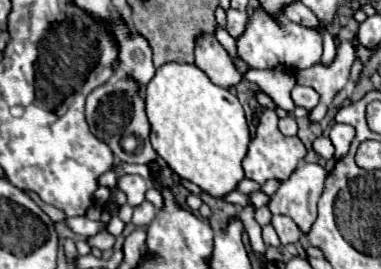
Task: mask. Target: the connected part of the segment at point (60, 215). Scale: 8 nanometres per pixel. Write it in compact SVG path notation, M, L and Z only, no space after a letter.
M30 194L30 196L34 196L34 202L54 220L54 222L66 222L66 214L60 210L60 208L56 208L56 206L50 206L50 204L44 204L36 194Z

